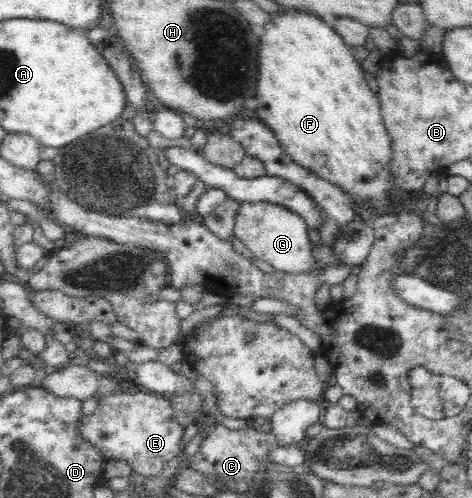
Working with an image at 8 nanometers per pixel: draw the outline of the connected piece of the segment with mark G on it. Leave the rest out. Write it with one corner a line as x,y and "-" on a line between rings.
245,200
239,202
239,210
235,216
234,236
253,253
257,259
269,262
277,271
286,273
307,273
313,272
319,262
315,260
313,246
309,241
309,226
291,208
265,202
264,200

